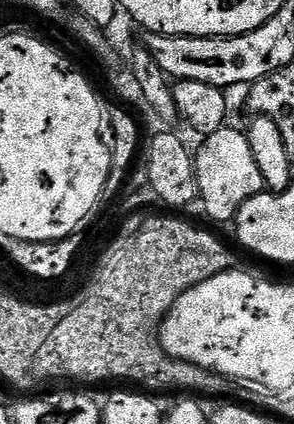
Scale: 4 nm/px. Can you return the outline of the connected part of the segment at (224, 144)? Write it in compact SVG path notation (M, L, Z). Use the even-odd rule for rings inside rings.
M233 125L221 127L216 133L205 136L201 140L202 148L194 155L194 168L198 178L198 199L210 219L218 223L229 224L238 215L240 205L266 190L264 177L260 177L260 168L256 165L256 157L252 157L252 145L248 145L245 134L237 131Z

